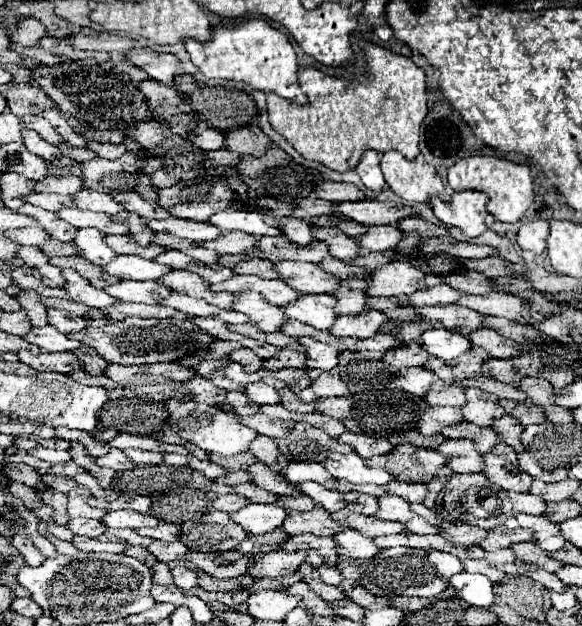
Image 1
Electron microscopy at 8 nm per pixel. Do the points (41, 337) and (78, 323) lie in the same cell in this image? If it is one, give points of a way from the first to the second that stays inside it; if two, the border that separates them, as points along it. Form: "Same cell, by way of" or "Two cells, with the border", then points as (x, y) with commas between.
Two cells, with the border (47, 325), (52, 325), (54, 326), (54, 328), (57, 328), (60, 332), (62, 332), (62, 334), (68, 335)

